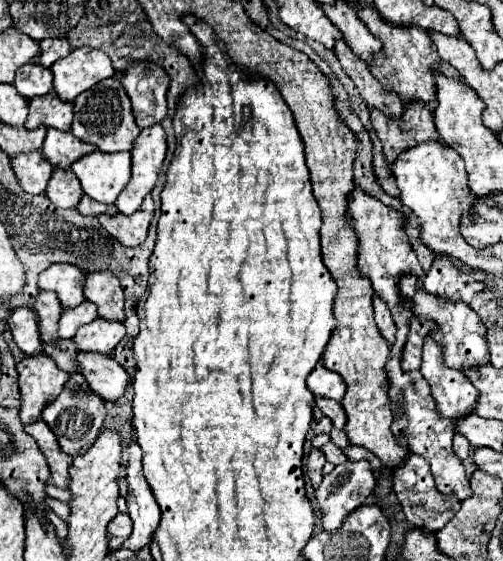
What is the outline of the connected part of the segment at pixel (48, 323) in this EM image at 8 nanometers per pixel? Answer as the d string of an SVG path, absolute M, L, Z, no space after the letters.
M39 291L39 297L35 297L33 311L35 311L37 321L39 321L41 339L57 343L57 339L59 339L57 337L57 321L59 321L61 311L63 311L57 295L51 291Z

